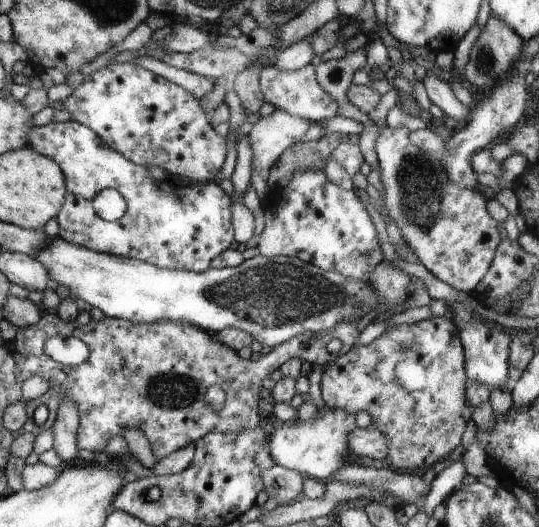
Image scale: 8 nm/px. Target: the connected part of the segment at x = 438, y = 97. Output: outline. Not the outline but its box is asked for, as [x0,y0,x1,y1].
[422,71,469,122]

